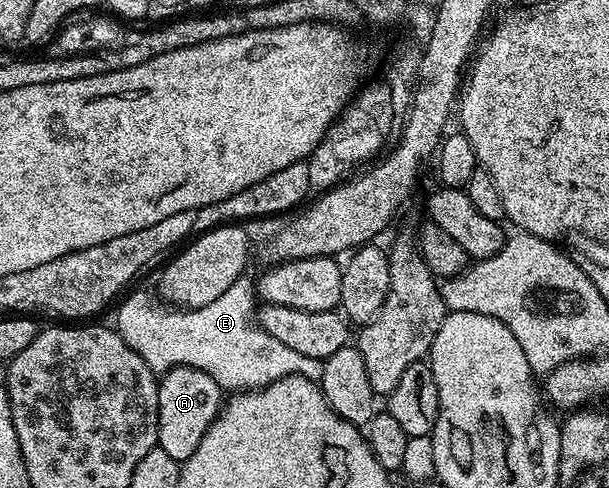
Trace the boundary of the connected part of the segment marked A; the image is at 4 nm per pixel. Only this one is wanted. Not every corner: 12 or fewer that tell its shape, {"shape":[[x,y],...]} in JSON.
{"shape":[[195,367],[164,373],[158,447],[188,460],[223,405]]}

